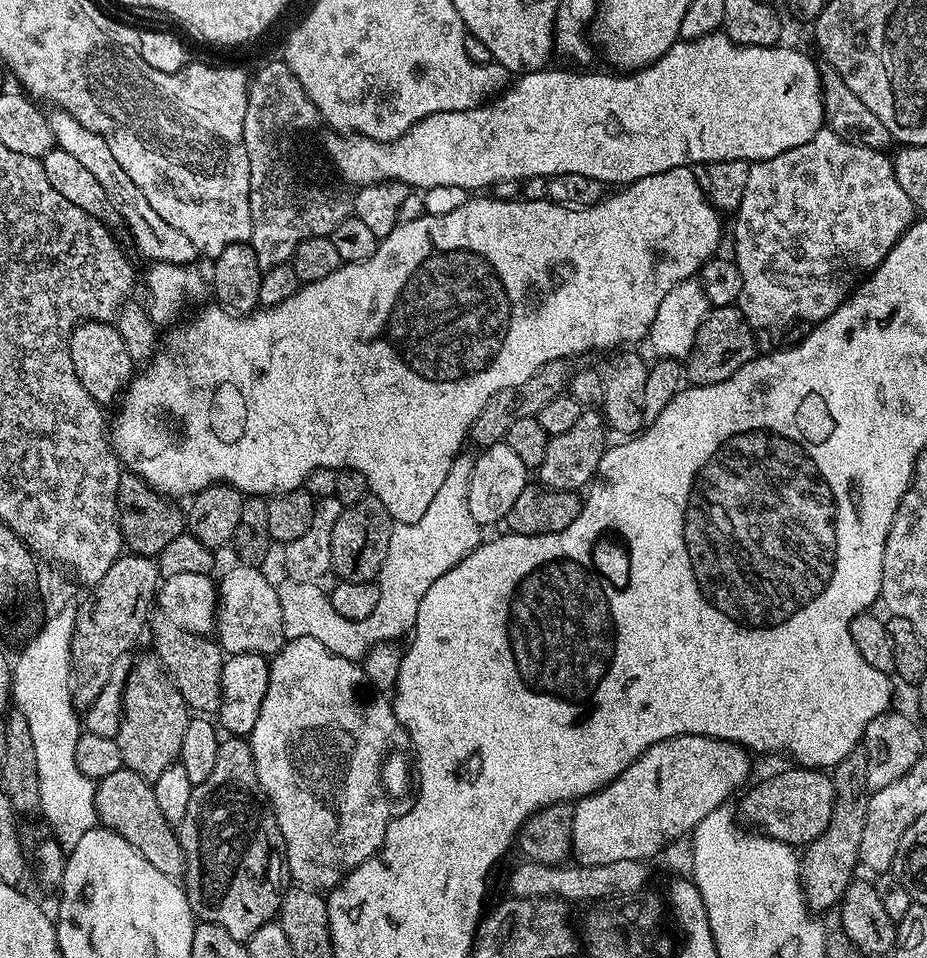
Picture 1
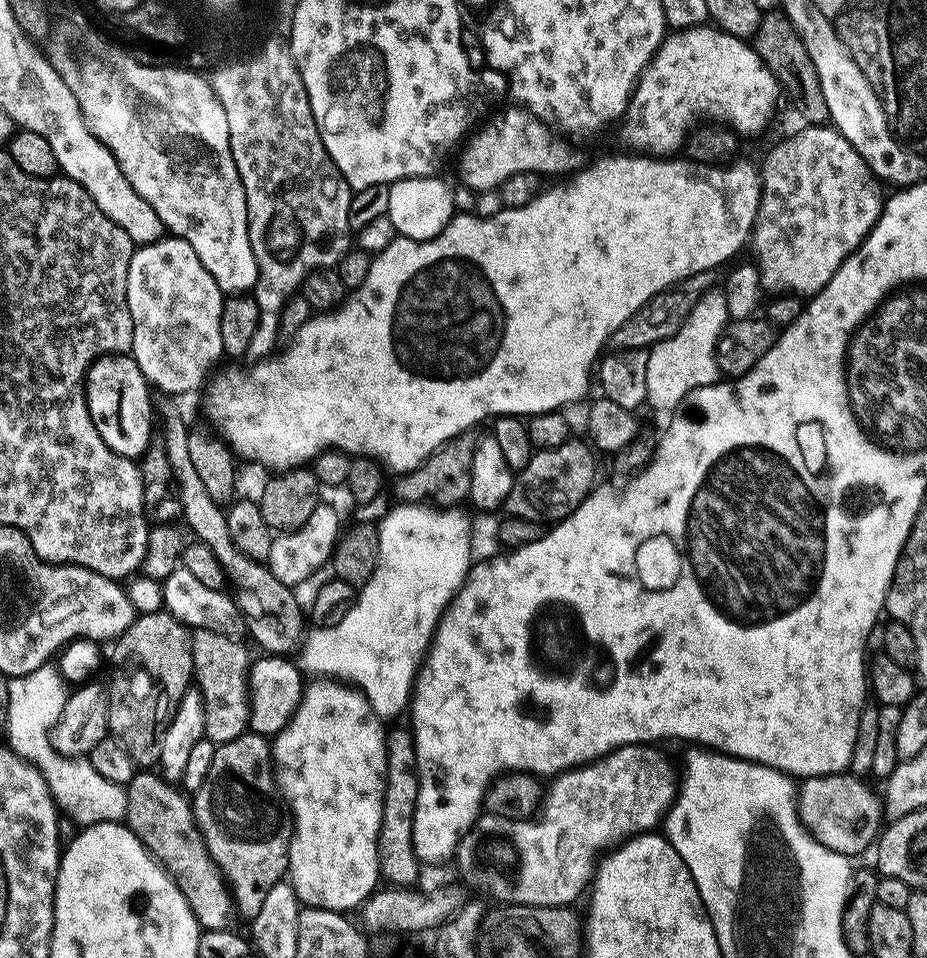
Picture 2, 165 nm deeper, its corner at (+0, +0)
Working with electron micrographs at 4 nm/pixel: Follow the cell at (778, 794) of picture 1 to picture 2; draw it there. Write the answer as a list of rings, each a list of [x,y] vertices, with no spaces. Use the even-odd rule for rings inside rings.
[[[847,771],[832,776],[809,776],[796,793],[796,813],[804,829],[822,846],[849,858],[873,847],[882,831],[882,800],[864,785],[865,781]]]

